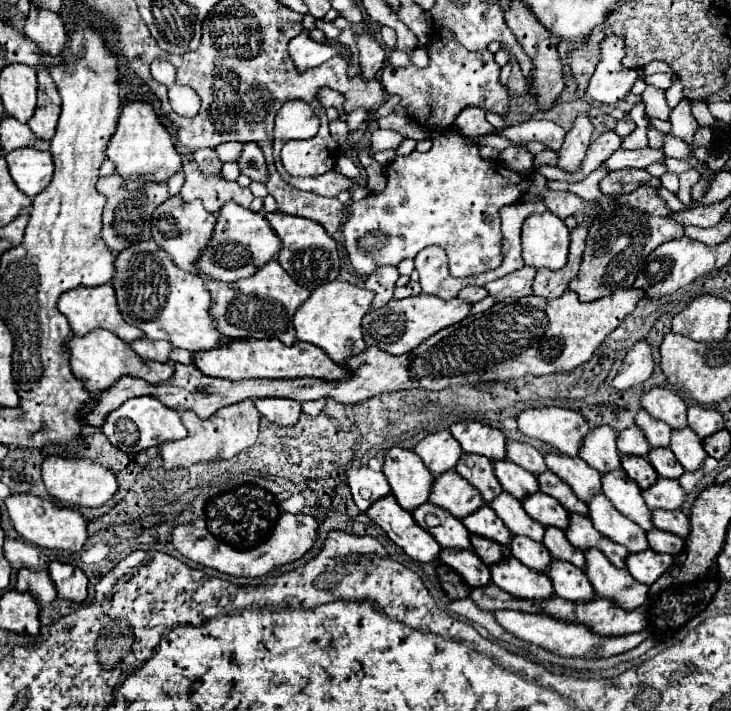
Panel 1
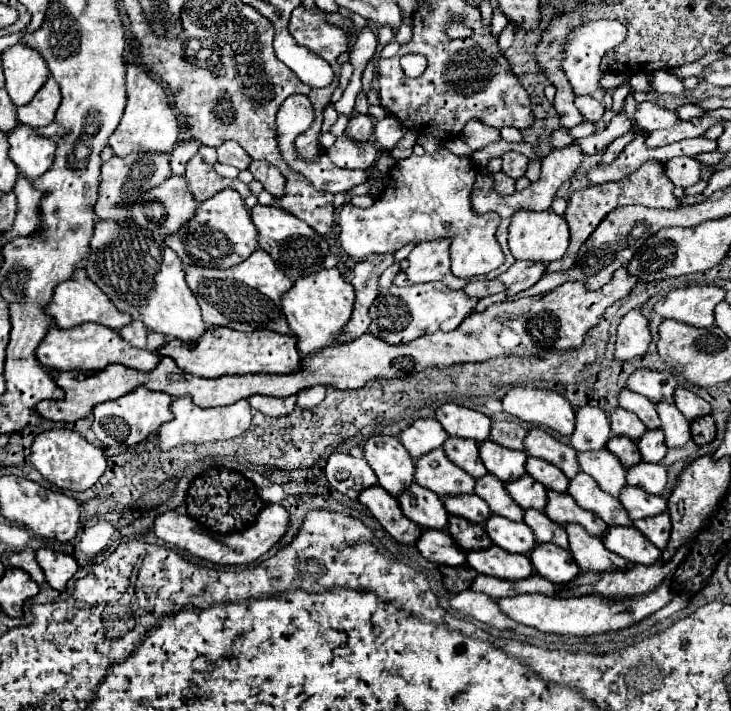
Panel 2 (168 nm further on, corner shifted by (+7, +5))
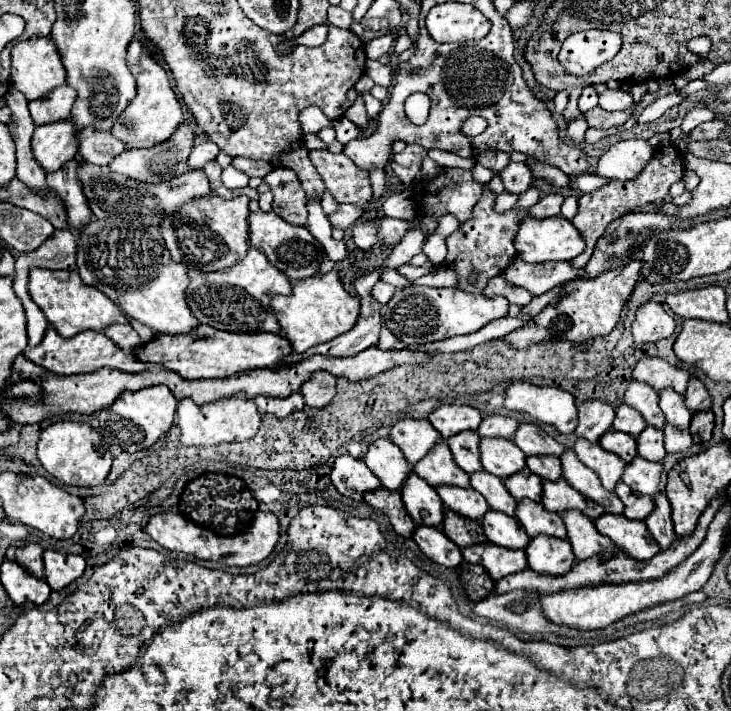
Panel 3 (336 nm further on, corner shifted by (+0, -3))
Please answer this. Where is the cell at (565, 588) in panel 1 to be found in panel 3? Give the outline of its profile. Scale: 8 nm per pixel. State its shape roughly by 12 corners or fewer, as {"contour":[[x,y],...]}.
{"contour":[[533,536],[525,548],[535,572],[561,576],[575,562],[571,544]]}

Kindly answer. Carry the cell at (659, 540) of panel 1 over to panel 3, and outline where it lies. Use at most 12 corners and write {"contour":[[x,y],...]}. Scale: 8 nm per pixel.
{"contour":[[665,494],[653,498],[655,508],[645,518],[661,548],[675,540],[671,504]]}

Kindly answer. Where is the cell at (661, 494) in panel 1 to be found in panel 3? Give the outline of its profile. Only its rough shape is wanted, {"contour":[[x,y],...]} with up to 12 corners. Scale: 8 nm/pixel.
{"contour":[[641,456],[621,480],[633,492],[655,496],[663,466]]}

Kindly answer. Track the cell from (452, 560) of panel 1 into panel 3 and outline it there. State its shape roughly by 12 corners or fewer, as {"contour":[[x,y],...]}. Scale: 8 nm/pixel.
{"contour":[[415,526],[421,552],[447,568],[459,566],[461,548],[437,528]]}

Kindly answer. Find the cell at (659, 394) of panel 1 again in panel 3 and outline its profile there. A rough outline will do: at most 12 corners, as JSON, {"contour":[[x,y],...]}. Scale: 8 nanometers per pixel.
{"contour":[[643,356],[633,378],[655,390],[685,394],[689,372],[663,358]]}

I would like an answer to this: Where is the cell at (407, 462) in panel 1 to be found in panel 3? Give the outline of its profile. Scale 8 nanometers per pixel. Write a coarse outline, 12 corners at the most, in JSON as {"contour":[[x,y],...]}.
{"contour":[[389,438],[363,462],[387,490],[401,490],[411,466]]}

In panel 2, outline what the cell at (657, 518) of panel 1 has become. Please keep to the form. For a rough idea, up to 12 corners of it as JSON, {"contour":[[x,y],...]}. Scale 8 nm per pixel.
{"contour":[[626,486],[618,500],[632,520],[668,512],[664,498]]}

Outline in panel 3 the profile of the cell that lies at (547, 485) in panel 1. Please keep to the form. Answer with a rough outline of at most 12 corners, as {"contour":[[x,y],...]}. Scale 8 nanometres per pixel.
{"contour":[[529,456],[527,466],[541,478],[561,478],[557,456]]}

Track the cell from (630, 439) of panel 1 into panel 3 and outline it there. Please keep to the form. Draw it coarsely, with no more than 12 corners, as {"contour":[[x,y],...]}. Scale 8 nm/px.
{"contour":[[627,404],[615,408],[613,430],[633,438],[645,428],[643,416]]}

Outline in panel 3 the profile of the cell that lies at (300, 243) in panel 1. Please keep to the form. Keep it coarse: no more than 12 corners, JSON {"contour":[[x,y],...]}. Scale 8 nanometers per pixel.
{"contour":[[249,214],[249,244],[291,282],[317,274],[323,246],[277,214]]}

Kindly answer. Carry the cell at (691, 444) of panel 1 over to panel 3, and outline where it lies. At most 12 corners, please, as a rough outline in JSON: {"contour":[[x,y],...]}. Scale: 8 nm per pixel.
{"contour":[[663,388],[659,406],[667,422],[687,430],[691,412],[685,398]]}

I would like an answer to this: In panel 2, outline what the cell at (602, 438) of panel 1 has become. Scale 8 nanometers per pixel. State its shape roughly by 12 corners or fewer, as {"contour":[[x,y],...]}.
{"contour":[[604,410],[576,412],[570,444],[576,452],[602,450],[610,440]]}

